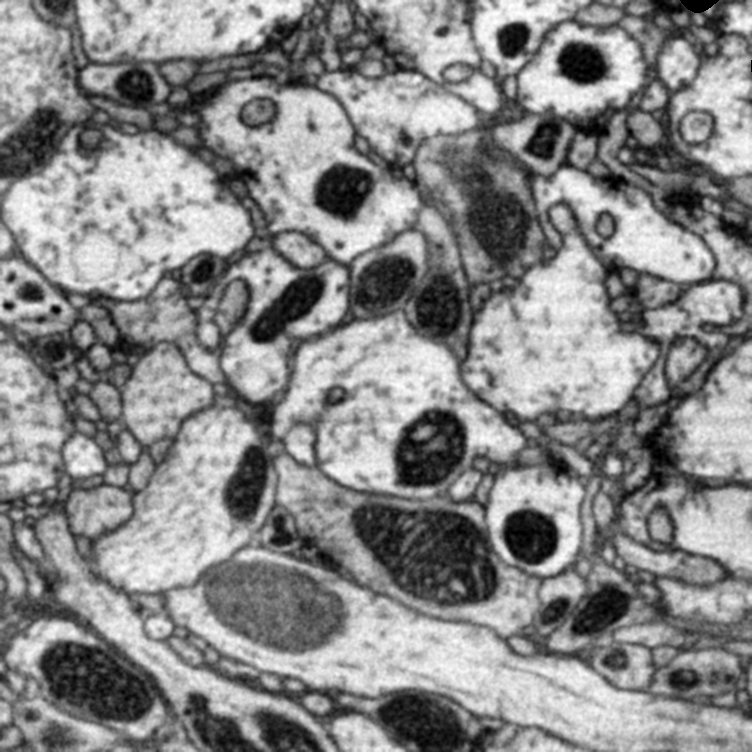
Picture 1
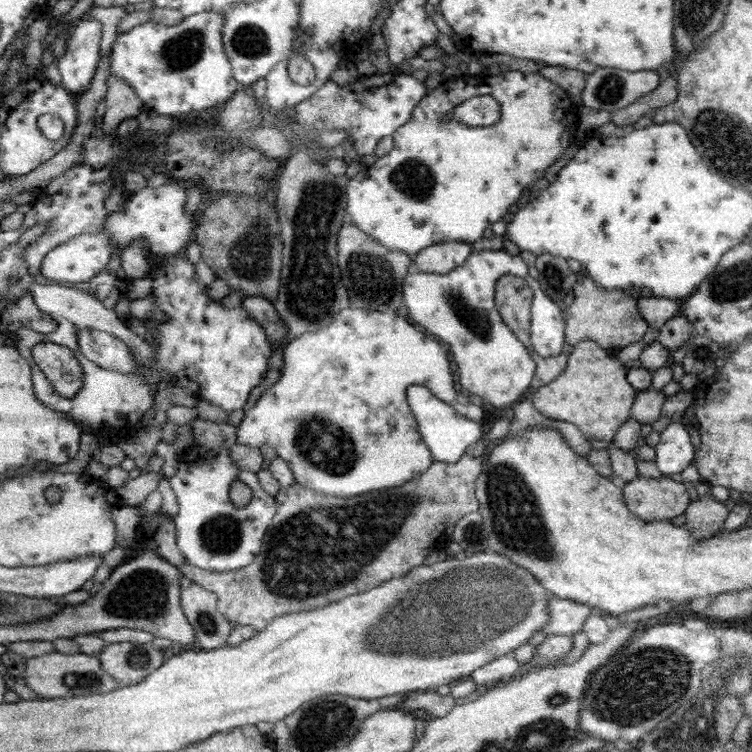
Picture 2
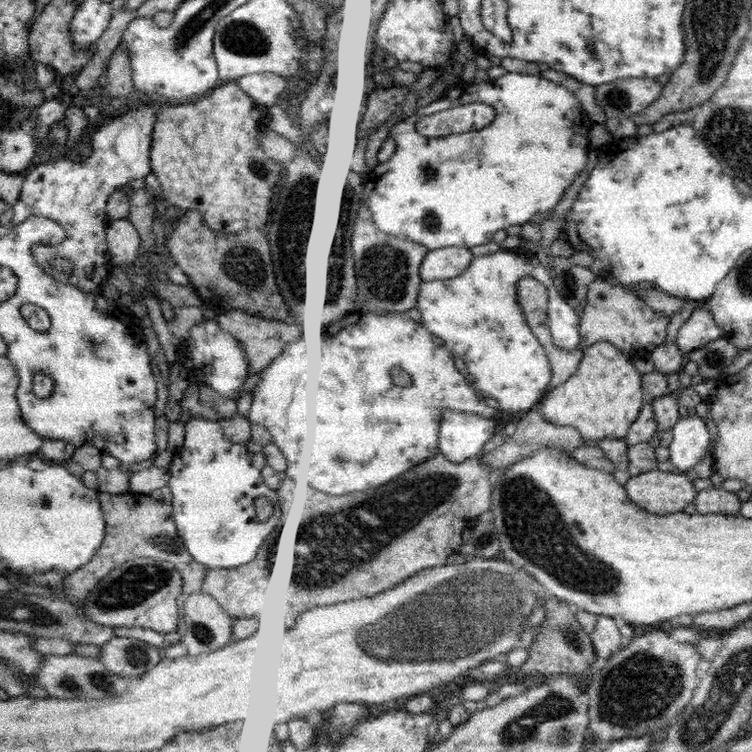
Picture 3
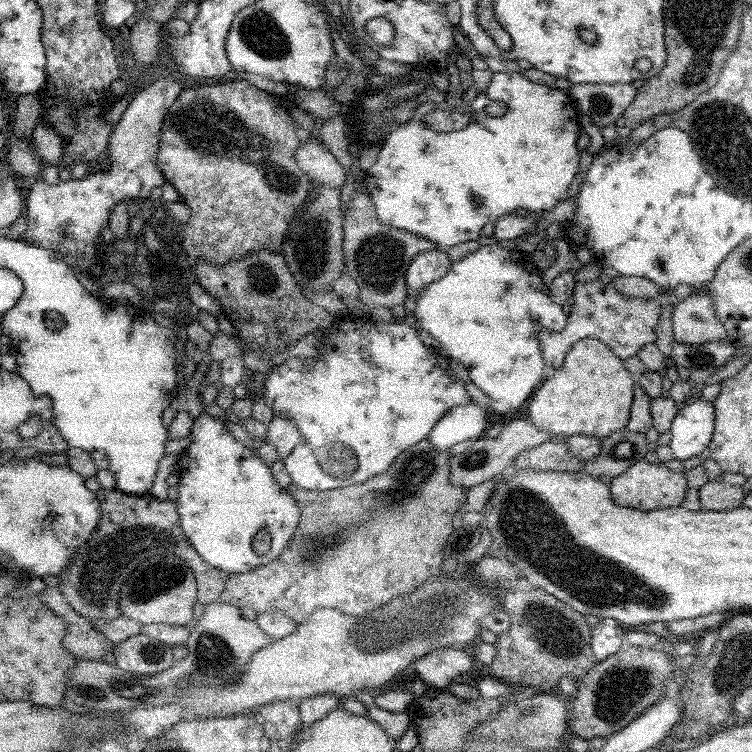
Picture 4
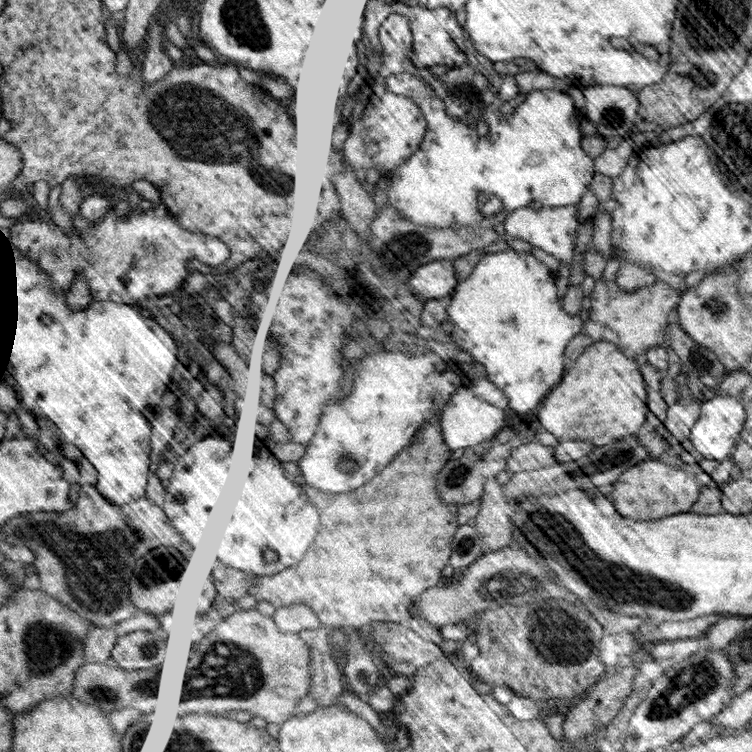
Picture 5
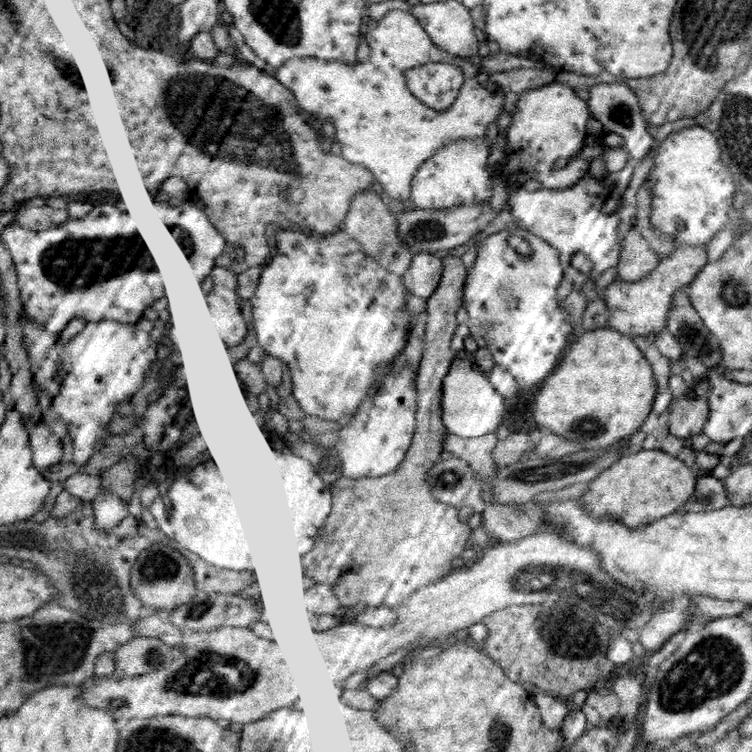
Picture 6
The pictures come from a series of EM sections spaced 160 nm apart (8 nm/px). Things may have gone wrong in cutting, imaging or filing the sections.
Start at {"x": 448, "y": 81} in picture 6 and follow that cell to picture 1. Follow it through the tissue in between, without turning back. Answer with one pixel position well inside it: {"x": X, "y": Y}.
{"x": 301, "y": 169}

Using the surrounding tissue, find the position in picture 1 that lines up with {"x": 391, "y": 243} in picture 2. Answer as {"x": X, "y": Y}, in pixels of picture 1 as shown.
{"x": 360, "y": 243}

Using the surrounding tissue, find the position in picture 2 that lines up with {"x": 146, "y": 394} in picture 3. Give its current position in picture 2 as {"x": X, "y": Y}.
{"x": 154, "y": 395}

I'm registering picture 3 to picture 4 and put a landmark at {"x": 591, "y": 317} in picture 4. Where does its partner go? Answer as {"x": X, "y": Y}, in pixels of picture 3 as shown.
{"x": 604, "y": 319}

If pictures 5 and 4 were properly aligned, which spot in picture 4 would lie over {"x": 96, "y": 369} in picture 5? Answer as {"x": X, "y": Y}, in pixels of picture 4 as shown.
{"x": 109, "y": 373}

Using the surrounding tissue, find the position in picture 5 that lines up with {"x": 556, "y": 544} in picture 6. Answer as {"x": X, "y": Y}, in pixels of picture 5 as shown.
{"x": 547, "y": 552}

